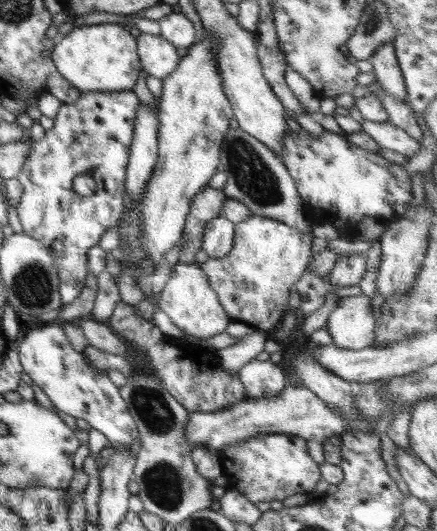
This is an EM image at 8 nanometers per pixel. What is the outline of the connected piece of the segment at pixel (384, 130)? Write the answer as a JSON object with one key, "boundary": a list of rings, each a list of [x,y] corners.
{"boundary":[[[364,119],[361,124],[364,132],[369,134],[383,149],[392,150],[411,158],[420,151],[421,142],[414,139],[408,132],[389,121],[372,122]]]}

